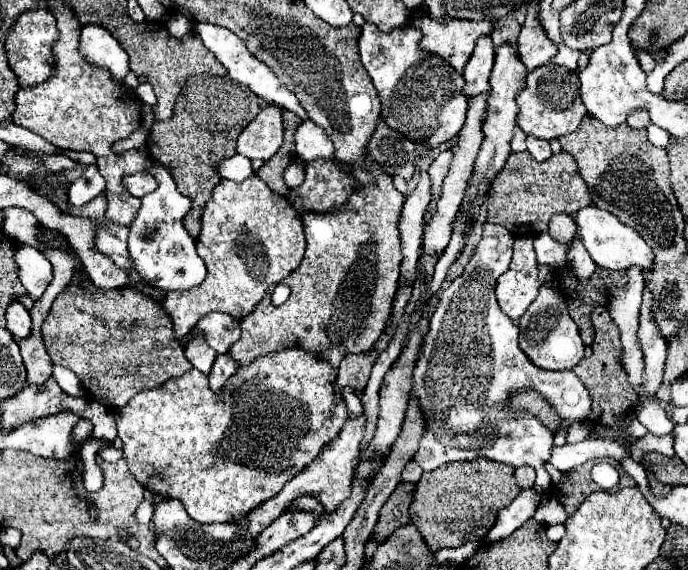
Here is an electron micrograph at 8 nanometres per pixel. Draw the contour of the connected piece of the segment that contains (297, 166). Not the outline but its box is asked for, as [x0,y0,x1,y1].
[284,160,304,188]

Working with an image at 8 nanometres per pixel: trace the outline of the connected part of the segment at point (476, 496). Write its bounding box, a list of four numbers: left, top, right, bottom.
[410,458,520,550]

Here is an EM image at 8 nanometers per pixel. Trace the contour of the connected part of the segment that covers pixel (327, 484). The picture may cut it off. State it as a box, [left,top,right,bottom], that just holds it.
[242,416,366,536]

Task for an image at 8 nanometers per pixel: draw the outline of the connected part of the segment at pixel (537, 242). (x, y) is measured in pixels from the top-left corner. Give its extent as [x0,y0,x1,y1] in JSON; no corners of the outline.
[533,233,572,268]

